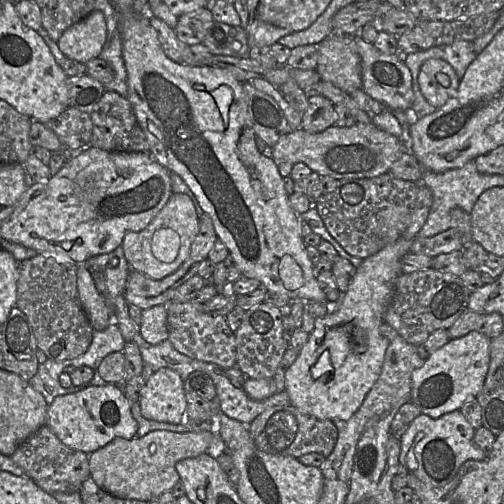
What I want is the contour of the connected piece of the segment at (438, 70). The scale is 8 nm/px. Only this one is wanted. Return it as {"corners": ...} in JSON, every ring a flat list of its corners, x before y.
{"corners":[[438,58,427,59,421,66,418,84,427,102,440,108,458,90,460,84,454,68,445,60]]}

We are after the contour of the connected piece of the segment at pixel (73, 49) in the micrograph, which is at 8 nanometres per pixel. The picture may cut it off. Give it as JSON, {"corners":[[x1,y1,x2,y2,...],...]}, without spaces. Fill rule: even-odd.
{"corners":[[95,9,84,19,67,28,57,44,67,58,86,63,100,55,106,36,104,14]]}

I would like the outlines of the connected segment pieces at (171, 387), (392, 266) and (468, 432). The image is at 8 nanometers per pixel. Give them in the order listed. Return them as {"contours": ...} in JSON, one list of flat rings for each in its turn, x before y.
{"contours":[[[170,368,154,371,146,381,139,403,144,418,179,424,187,407,184,381]],[[400,237,376,254,363,259,347,291,340,298,337,311,328,313,322,318,316,318,314,330,285,376,286,392,291,405,302,413,318,419,347,421,360,408,381,373,385,352,389,346,389,340,381,333,381,325,394,292,395,283,402,274,401,259,410,252,412,243,413,240]],[[459,410,433,419,421,413,400,439,399,463,433,488,442,488,468,460,483,460,487,456,474,441,475,429]]]}

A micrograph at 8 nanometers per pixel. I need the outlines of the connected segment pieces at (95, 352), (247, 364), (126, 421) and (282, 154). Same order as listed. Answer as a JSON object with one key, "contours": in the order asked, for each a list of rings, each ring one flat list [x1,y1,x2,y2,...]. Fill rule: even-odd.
{"contours":[[[110,324,102,331,94,330,88,350,75,359,69,359,68,366,89,366,96,371,104,357,112,352,122,352,125,343,126,340,117,324]],[[261,303,245,311,240,327,235,331,236,366,246,378,273,378,281,359,289,346,283,335,282,314,278,307]],[[114,383,103,386,87,385,77,392,56,396,48,405,46,425,63,444,86,454,104,447,114,438,135,438,138,430,129,400]],[[357,122,351,127,333,125,322,132,297,129,284,134,272,148,272,158,282,162,304,163,320,176,336,180,371,178,389,172,392,164,408,149,401,139,373,123]]]}

